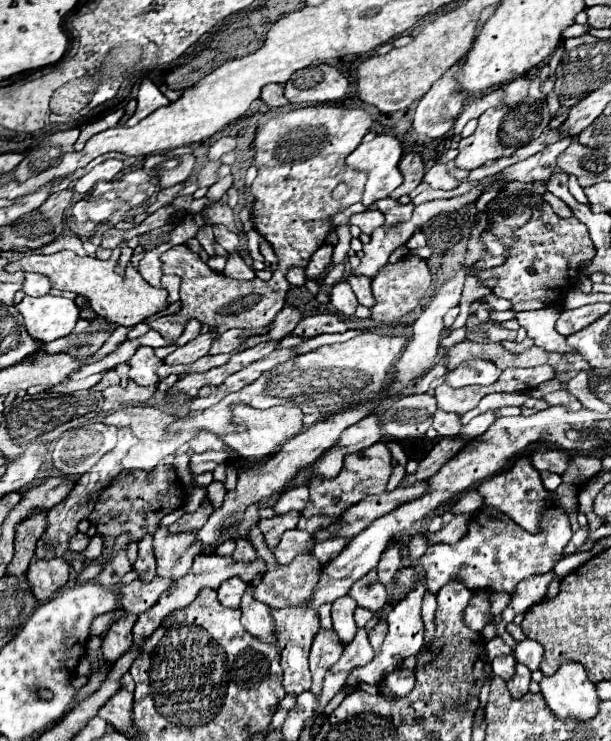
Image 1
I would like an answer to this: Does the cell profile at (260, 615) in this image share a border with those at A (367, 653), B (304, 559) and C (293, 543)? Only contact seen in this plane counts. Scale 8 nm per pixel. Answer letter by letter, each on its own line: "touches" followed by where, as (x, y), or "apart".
A: apart
B: touches (260, 600)
C: apart

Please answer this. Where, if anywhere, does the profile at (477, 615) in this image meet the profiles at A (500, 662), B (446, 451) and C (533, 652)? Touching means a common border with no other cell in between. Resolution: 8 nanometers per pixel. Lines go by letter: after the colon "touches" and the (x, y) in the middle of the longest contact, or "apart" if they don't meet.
A: apart
B: apart
C: apart

